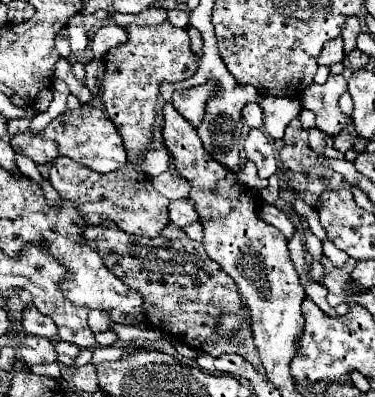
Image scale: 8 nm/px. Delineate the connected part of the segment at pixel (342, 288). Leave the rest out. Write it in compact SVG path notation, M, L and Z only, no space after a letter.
M324 255L320 259L320 263L324 267L324 277L322 277L320 283L328 291L332 291L332 293L344 293L344 295L356 295L352 285L348 283L348 271L352 271L352 267L346 267L346 263L344 263L344 267L334 267L332 261L328 257L324 257Z

